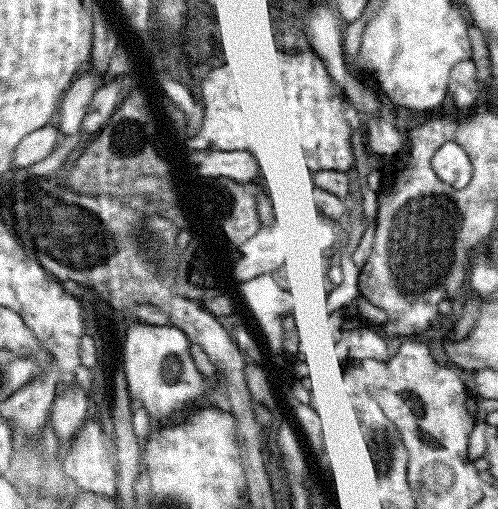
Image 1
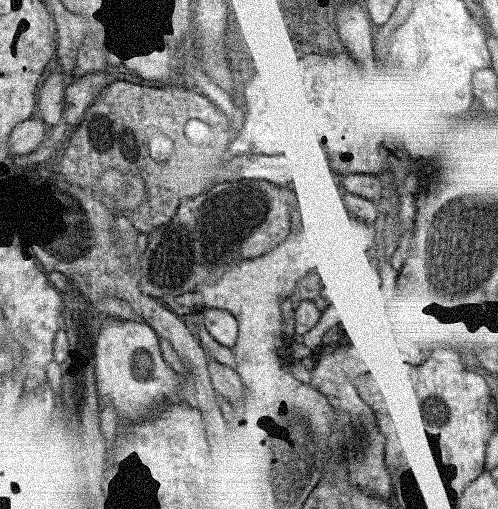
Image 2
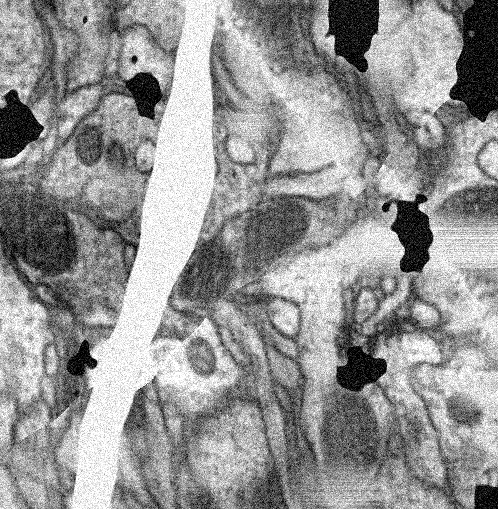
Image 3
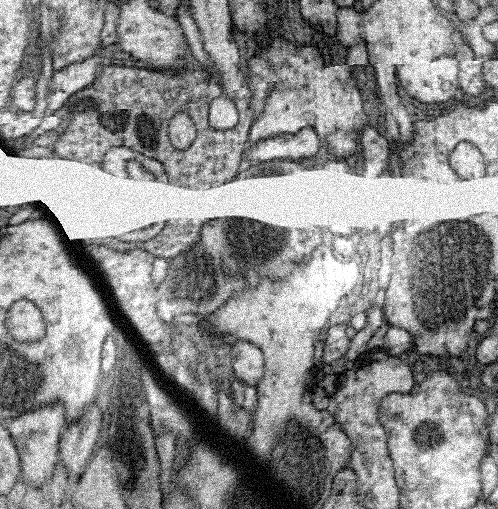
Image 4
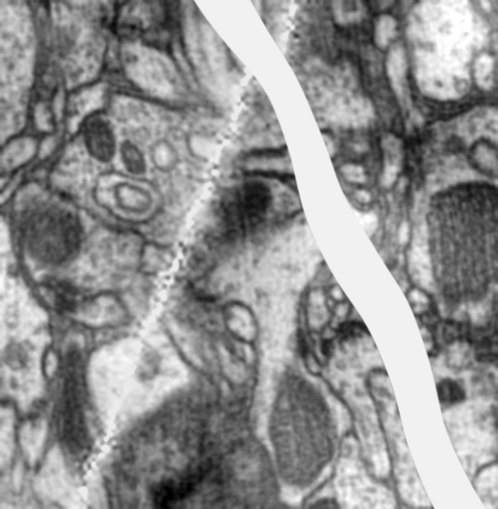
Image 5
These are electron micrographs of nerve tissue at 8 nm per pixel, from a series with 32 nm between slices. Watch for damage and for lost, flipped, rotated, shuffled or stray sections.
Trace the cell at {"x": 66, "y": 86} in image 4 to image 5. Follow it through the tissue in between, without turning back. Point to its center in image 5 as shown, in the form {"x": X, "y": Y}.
{"x": 95, "y": 99}

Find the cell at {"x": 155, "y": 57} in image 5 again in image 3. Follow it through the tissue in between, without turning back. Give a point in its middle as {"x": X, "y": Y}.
{"x": 142, "y": 61}

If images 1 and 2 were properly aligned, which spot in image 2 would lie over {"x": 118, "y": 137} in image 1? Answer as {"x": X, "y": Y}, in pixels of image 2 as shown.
{"x": 94, "y": 131}

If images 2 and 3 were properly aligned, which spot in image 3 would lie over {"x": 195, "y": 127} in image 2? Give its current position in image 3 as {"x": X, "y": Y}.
{"x": 235, "y": 143}

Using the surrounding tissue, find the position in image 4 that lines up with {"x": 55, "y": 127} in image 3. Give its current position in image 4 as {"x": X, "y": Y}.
{"x": 43, "y": 100}

